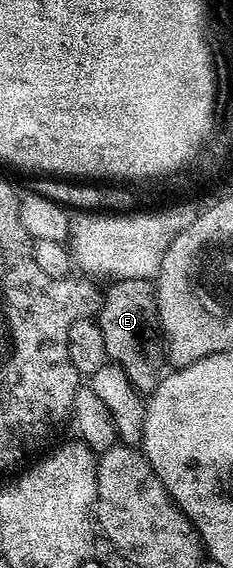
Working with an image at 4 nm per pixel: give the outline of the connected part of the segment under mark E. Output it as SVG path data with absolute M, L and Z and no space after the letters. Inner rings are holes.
M116 279L109 285L111 287L105 288L102 296L102 308L98 310L96 316L100 332L104 337L104 349L107 350L108 360L126 371L126 376L134 383L138 392L155 391L158 387L158 379L154 377L146 379L150 375L150 366L158 367L161 363L167 362L164 340L160 334L158 322L158 297L155 284L149 279Z

